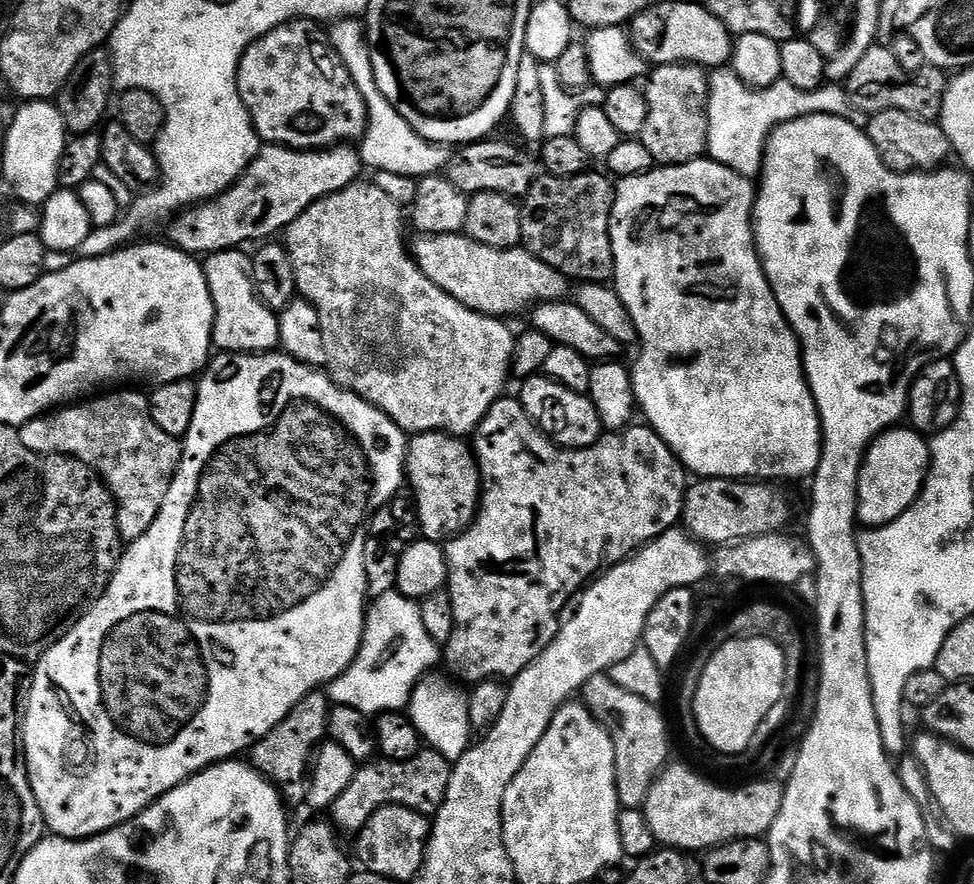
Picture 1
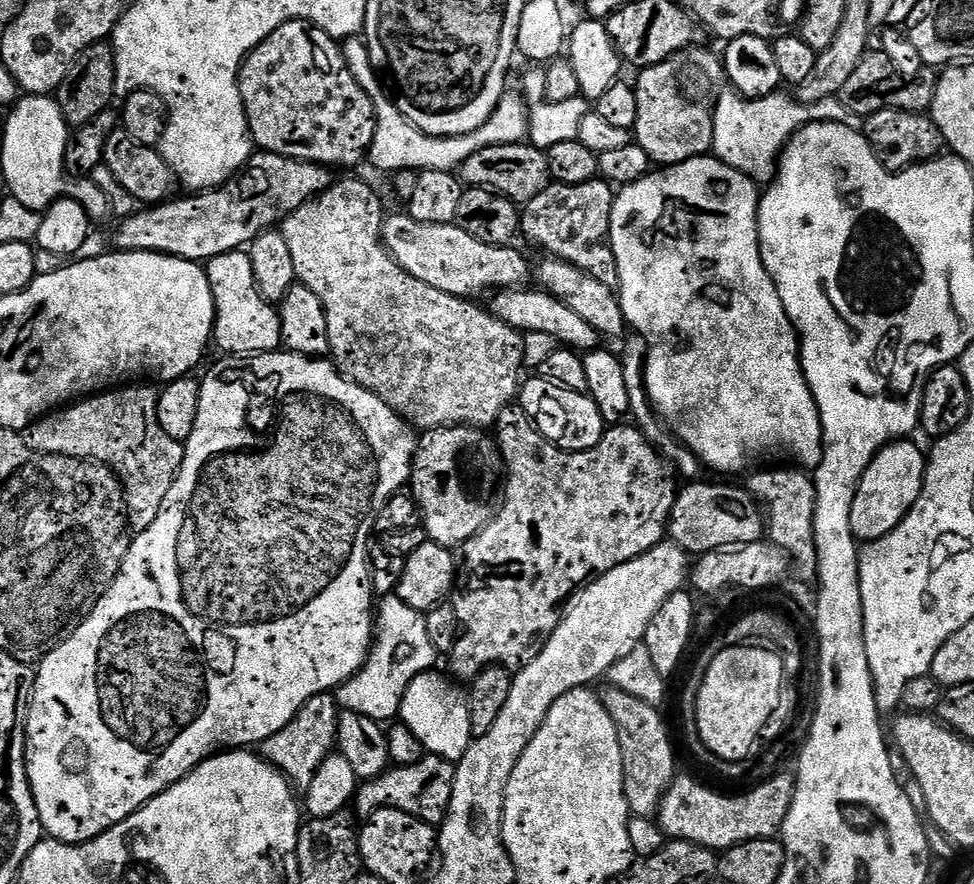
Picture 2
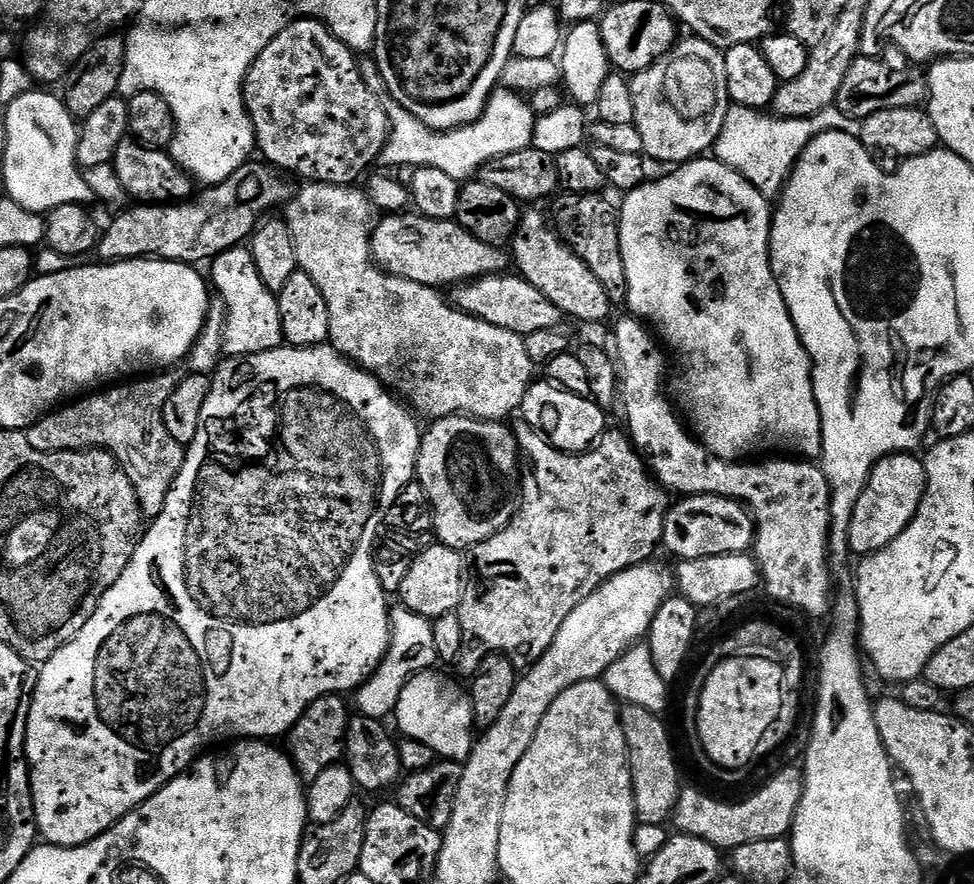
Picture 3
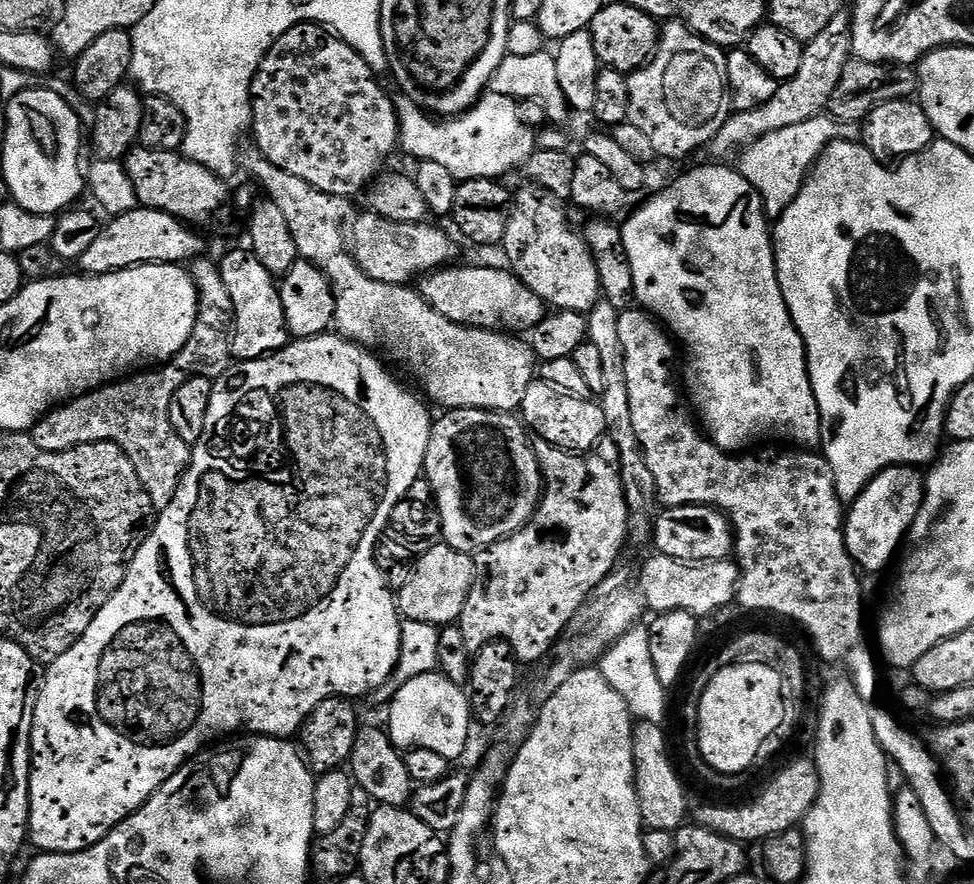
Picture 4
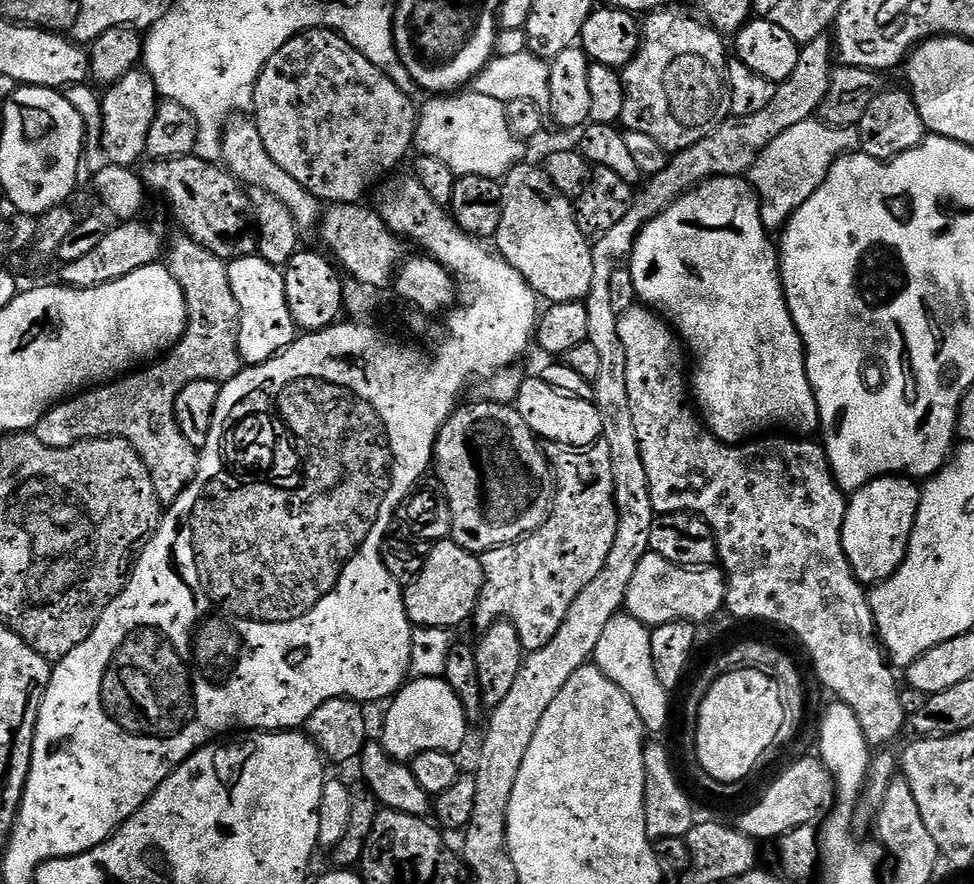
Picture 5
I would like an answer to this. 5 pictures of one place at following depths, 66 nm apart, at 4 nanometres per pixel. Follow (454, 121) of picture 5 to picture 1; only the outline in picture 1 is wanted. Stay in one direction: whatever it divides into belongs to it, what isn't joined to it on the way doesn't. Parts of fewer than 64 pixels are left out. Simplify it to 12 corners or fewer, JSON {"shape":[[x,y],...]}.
{"shape":[[365,25],[326,35],[366,102],[363,167],[437,175],[449,149],[422,138],[372,76]]}

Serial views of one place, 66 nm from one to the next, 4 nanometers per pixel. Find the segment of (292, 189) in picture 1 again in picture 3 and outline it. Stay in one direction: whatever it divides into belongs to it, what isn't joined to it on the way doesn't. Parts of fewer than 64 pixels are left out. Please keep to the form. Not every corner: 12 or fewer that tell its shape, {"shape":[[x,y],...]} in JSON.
{"shape":[[267,162],[178,204],[129,206],[99,259],[200,266],[243,245],[285,177]]}

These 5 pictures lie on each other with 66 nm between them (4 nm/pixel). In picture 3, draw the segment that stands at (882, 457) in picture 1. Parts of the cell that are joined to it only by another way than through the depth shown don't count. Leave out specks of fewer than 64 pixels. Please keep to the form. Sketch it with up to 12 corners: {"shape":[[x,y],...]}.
{"shape":[[923,459],[872,467],[850,518],[863,558],[910,526],[928,485]]}

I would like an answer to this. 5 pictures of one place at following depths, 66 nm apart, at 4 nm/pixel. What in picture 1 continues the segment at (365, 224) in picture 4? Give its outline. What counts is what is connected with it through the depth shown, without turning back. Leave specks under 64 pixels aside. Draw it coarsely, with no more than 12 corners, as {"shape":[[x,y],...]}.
{"shape":[[421,235],[422,274],[462,306],[509,318],[569,295],[523,246]]}

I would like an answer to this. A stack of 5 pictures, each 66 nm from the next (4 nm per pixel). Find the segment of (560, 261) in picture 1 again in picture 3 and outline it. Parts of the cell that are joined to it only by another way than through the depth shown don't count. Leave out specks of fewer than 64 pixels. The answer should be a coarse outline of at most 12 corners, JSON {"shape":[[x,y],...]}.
{"shape":[[599,193],[559,197],[560,239],[614,306],[627,301],[618,214]]}

